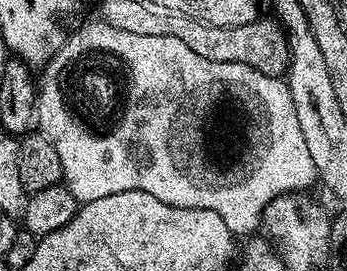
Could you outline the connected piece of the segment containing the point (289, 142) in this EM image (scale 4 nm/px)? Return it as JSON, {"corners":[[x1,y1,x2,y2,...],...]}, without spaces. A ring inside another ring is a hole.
{"corners":[[94,20,86,26,78,25,70,33,63,48,50,60,52,66,65,66,69,58,77,58,77,50,89,50,89,46,105,46,105,50,117,50,117,54,125,54,129,58,129,66,133,66,133,78,137,78,137,90,133,90,133,106,129,106,129,118,125,118,125,126,117,130,117,134,108,134,103,138,85,138,85,134,77,134,77,122,69,118,69,114,37,114,35,119,40,133,55,144,55,152,59,152,59,164,61,165,61,177,66,190,69,190,77,197,78,203,84,204,91,200,103,200,103,196,115,196,115,192,147,192,155,196,155,200,163,200,163,204,171,204,179,208,203,208,213,210,219,216,223,216,223,224,235,236,249,234,263,222,263,215,267,204,275,200,281,194,290,192,305,192,310,188,312,182,318,181,315,160,311,160,311,151,307,149,307,144,303,141,303,132,299,129,299,116,295,116,295,104,291,100,288,81,281,78,272,78,255,68,247,68,247,64,227,64,226,62,216,62,206,60,204,56,191,52,183,40,175,40,175,36,137,36,135,32,123,32,123,28,111,28,111,24]]}

